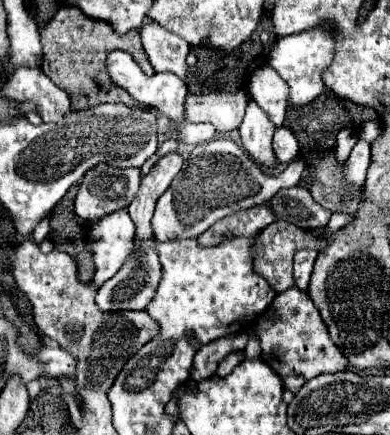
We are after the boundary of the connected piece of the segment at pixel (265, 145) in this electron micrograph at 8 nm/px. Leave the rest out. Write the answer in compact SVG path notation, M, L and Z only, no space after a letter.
M249 104L239 130L241 130L243 148L257 164L267 166L271 170L279 166L279 160L275 158L275 152L271 148L275 128L273 124L269 124L269 120L265 120L265 112L261 112L257 104Z

